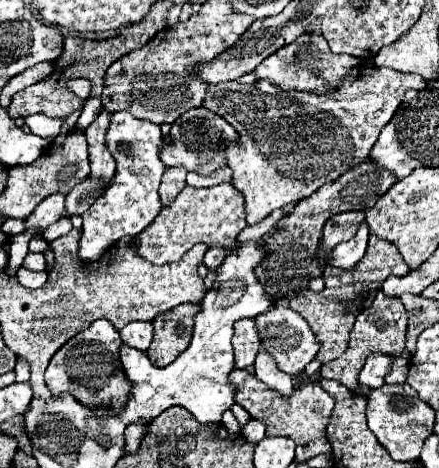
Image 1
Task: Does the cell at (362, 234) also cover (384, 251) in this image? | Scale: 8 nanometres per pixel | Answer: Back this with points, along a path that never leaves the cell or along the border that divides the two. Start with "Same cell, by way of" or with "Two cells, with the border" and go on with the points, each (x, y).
Two cells, with the border (329, 264), (337, 268), (346, 269), (356, 266), (357, 262), (365, 255), (370, 234)

